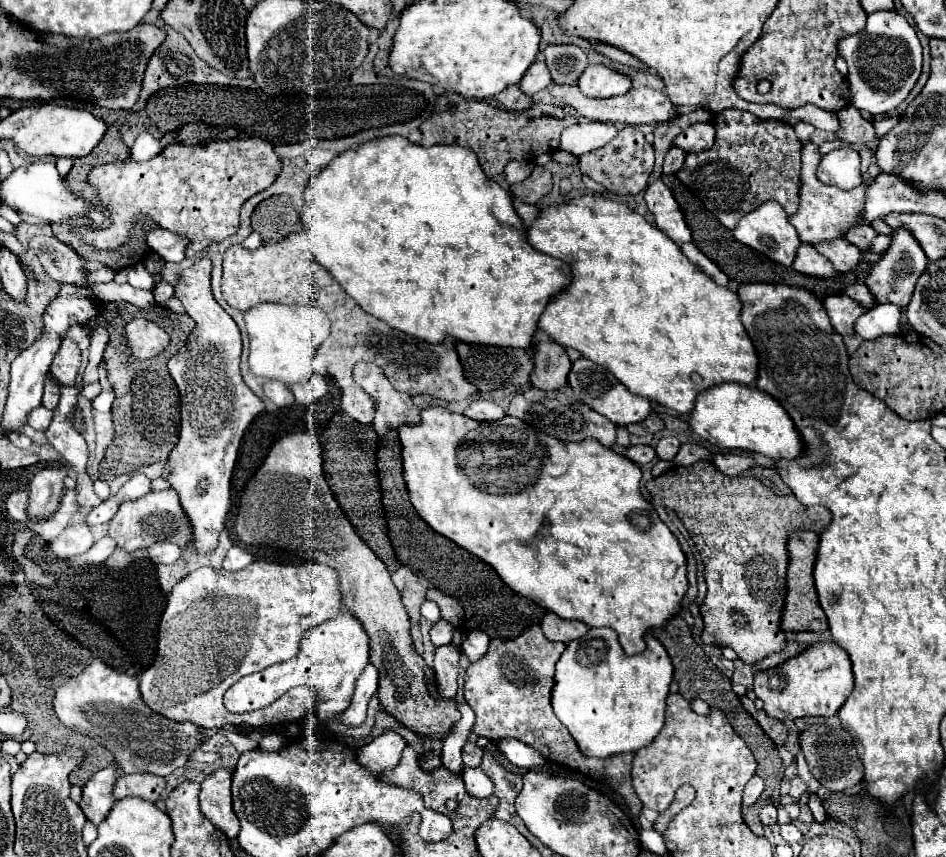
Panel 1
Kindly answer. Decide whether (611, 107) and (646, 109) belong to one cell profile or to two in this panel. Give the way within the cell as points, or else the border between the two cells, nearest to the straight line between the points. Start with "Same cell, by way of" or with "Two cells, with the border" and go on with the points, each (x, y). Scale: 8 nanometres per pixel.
Same cell, by way of (646, 111)

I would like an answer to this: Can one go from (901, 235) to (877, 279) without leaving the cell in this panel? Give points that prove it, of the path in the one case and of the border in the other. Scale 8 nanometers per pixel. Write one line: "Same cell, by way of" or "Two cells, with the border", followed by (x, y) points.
Same cell, by way of (893, 257)

